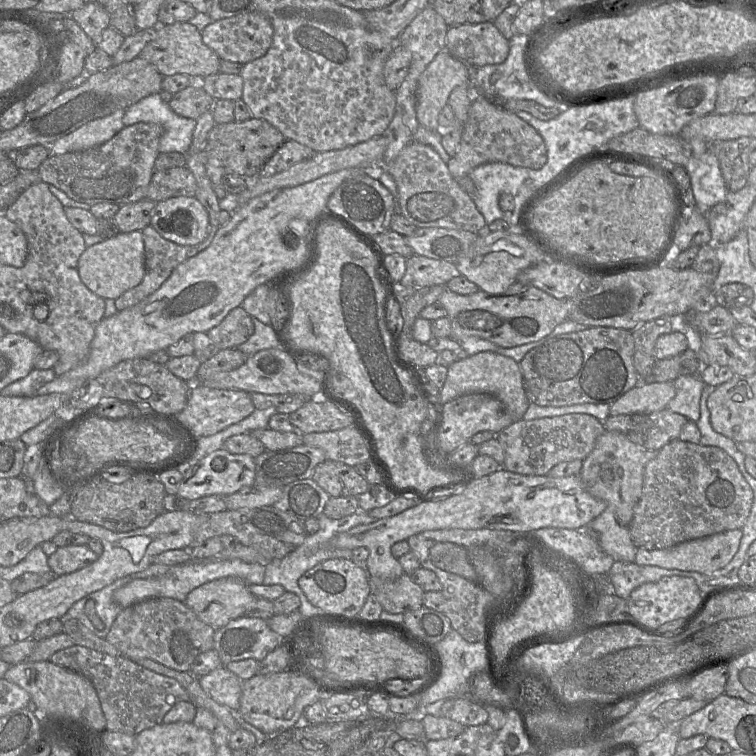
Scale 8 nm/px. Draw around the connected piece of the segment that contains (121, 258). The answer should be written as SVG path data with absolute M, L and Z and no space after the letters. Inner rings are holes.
M120 232L100 243L86 247L78 260L78 273L81 281L90 291L103 299L117 299L143 280L145 250L142 232Z

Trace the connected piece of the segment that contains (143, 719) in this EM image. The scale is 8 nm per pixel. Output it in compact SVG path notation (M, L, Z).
M75 644L55 652L50 661L92 682L106 719L106 730L111 732L137 736L143 730L163 723L164 716L176 703L190 700L177 680L151 671L125 656L111 656Z

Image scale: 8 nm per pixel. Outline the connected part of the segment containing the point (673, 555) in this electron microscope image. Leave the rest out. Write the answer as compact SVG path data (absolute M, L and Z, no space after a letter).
M734 529L703 538L685 541L664 549L648 550L645 548L638 548L635 563L638 565L658 566L661 568L683 571L695 571L701 574L711 575L724 568L732 560L739 549L741 538L742 529Z

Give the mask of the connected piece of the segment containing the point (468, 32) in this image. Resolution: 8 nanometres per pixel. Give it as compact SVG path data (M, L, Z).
M493 22L463 24L449 27L446 33L446 51L467 66L482 67L503 63L509 53L509 40L505 39Z

